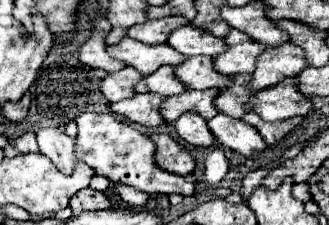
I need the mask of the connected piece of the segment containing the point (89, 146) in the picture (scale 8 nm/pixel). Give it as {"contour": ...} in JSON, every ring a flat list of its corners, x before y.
{"contour":[[84,112,76,118,76,124,78,124,78,138,76,138,78,150,76,152,78,152,80,160,84,160,90,168,94,168,96,174,100,174,112,182,134,186,148,194,176,192,176,194,188,196,194,192,194,184,188,178,184,178,180,174,172,174,168,170,162,170,160,166,156,166,156,160,154,160,156,144,146,134,122,124,112,114]]}

